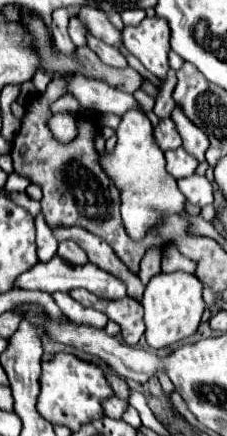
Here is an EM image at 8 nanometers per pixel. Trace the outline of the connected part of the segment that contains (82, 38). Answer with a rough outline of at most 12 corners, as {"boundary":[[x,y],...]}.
{"boundary":[[77,18],[69,20],[69,36],[75,46],[87,44],[87,34]]}

